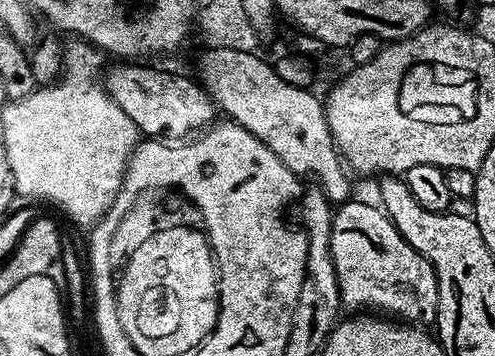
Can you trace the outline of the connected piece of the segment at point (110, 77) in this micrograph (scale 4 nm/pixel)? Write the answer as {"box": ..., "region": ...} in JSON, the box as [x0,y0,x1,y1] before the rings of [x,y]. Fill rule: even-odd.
{"box":[103,61,214,141],"region":[[[117,61],[114,64],[103,75],[103,86],[119,109],[123,109],[123,113],[135,121],[142,136],[181,141],[214,122],[214,101],[194,78],[191,80],[185,75],[172,75],[169,71],[160,71],[141,61]]]}

